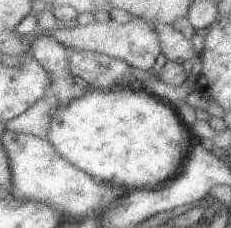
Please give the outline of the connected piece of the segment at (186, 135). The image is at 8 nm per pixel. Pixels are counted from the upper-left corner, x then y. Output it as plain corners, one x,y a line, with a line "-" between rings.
117,88
112,91
88,91
70,105
61,107
52,118
51,141
61,154
96,179
122,189
161,188
182,172
194,148
193,132
172,102
147,91

